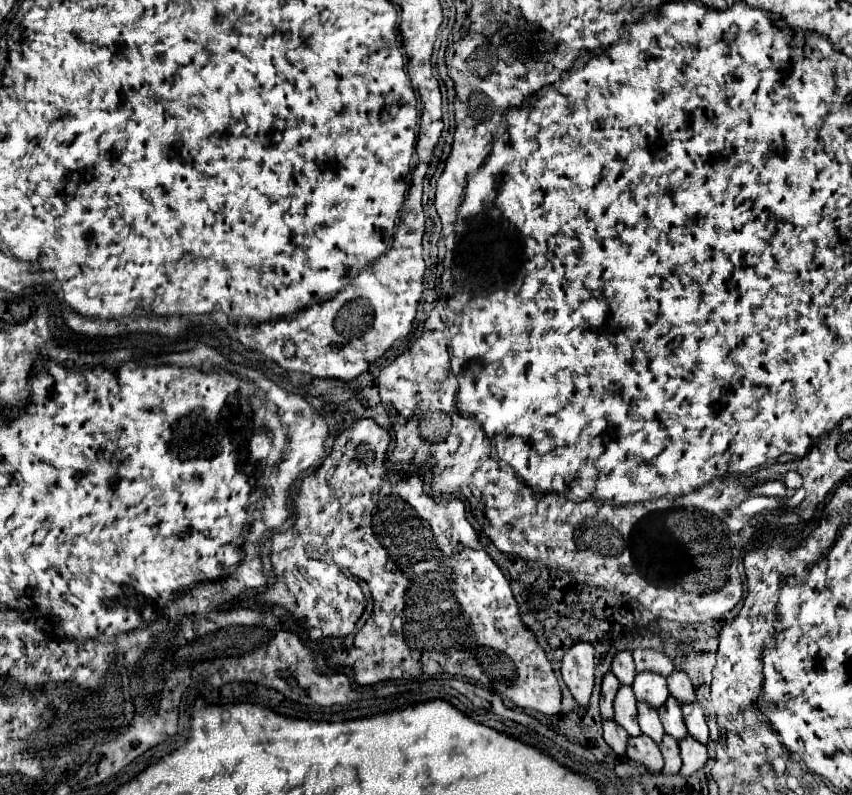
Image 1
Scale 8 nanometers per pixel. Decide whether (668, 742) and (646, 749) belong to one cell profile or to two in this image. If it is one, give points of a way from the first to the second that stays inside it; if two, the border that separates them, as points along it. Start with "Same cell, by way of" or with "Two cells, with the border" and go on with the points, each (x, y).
Two cells, with the border (659, 744), (659, 748), (663, 757), (663, 769), (661, 774)

